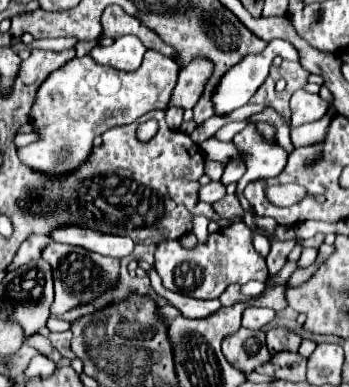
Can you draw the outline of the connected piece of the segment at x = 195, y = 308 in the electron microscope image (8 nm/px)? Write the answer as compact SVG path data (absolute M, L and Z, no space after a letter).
M152 271L150 281L152 281L154 291L156 291L160 297L164 297L170 305L174 305L176 309L180 309L184 317L192 317L192 319L208 317L210 311L214 313L216 309L220 309L220 301L218 301L218 299L212 299L212 301L198 301L198 299L192 299L192 297L186 297L186 295L180 295L180 293L172 293L172 291L164 289L164 285L160 283L160 277L158 277L156 271Z

